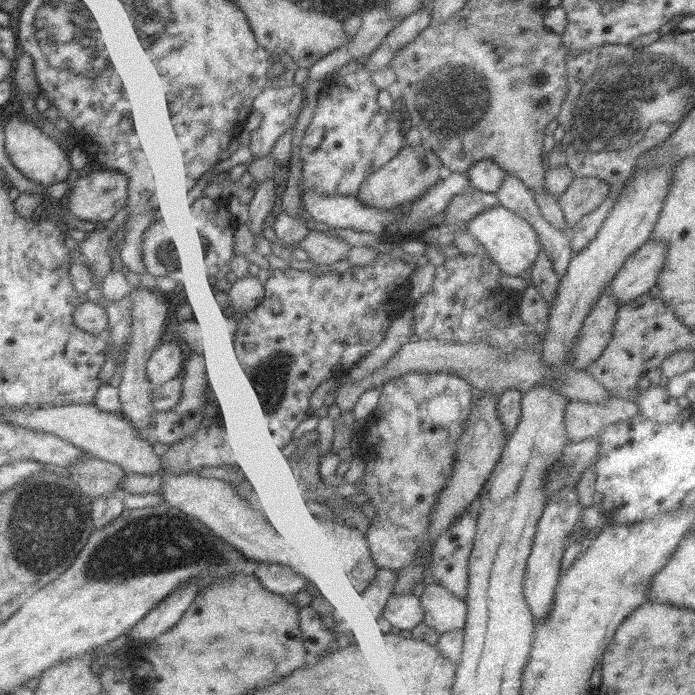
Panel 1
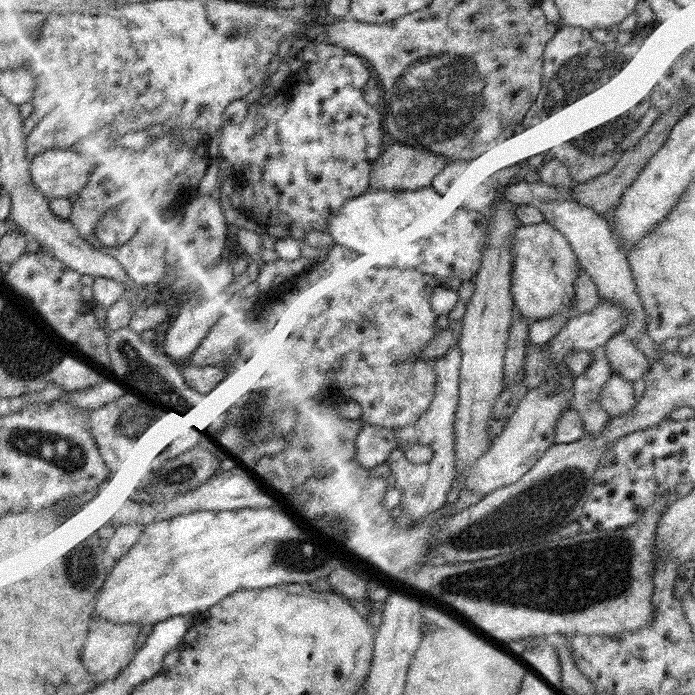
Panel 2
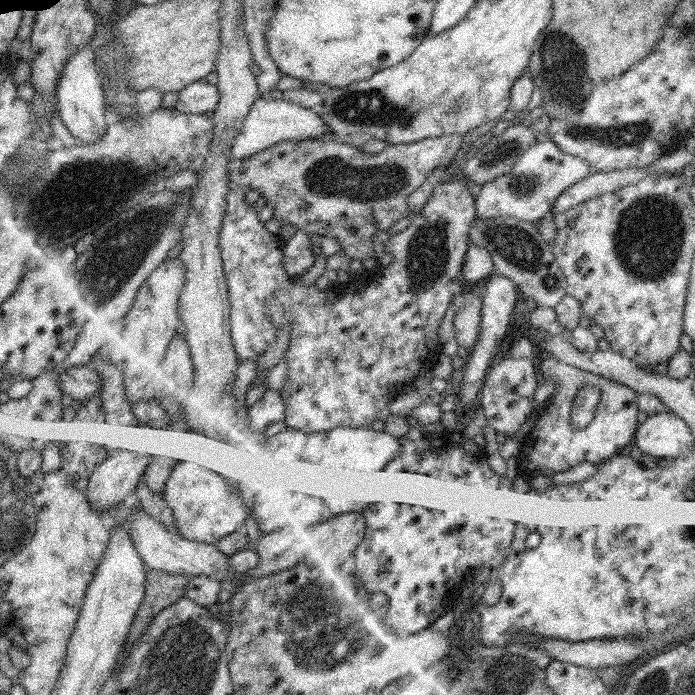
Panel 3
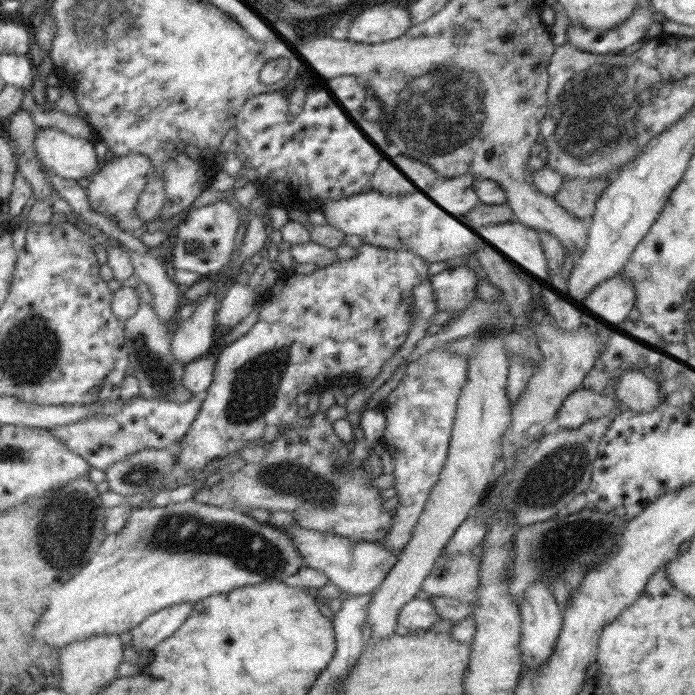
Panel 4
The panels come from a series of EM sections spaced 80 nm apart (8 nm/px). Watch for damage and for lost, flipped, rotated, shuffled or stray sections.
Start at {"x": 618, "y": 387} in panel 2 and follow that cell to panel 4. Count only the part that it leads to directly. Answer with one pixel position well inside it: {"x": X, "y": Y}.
{"x": 635, "y": 392}

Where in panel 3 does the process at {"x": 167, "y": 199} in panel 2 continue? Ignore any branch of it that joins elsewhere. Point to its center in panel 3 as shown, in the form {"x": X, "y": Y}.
{"x": 554, "y": 445}

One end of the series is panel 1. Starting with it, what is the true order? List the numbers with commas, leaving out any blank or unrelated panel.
1, 4, 3, 2

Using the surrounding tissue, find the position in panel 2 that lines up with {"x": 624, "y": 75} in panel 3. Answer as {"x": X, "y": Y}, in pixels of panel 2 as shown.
{"x": 10, "y": 503}

